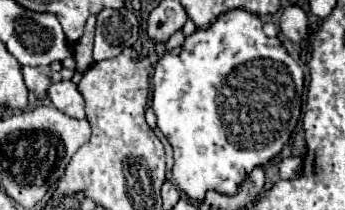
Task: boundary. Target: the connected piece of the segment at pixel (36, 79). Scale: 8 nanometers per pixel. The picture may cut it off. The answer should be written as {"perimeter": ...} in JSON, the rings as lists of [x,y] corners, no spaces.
{"perimeter":[[[39,65],[39,67],[23,67],[21,73],[23,73],[23,79],[25,79],[27,89],[35,97],[41,97],[41,99],[47,97],[49,85],[53,85],[55,81],[71,79],[71,75],[73,75],[73,71],[69,71],[69,69],[51,71],[51,67],[43,67],[43,65]]]}

